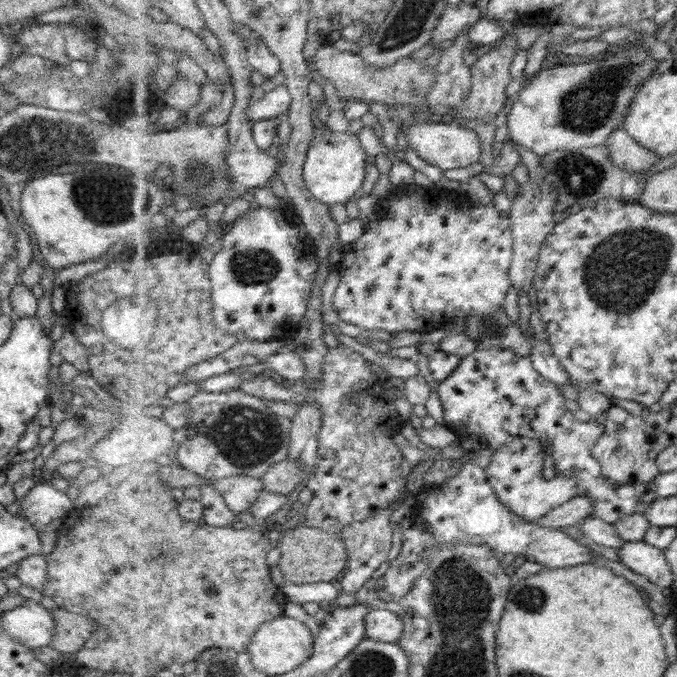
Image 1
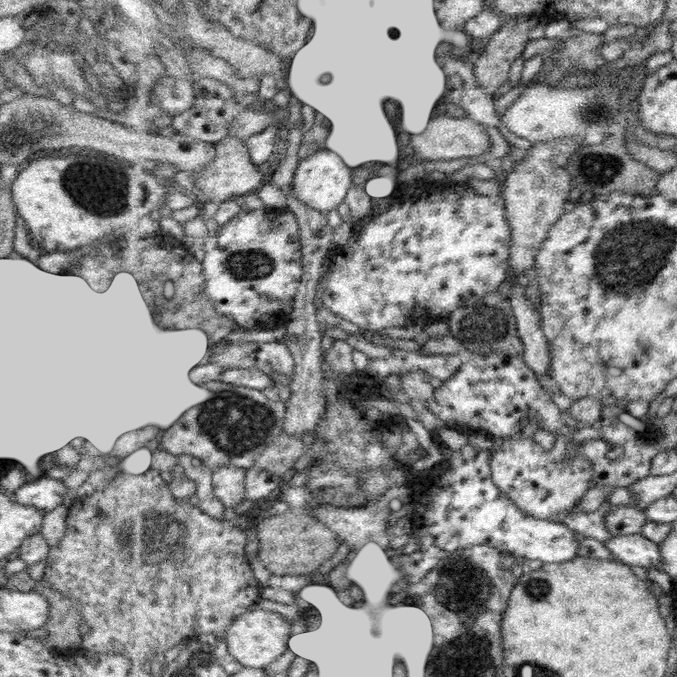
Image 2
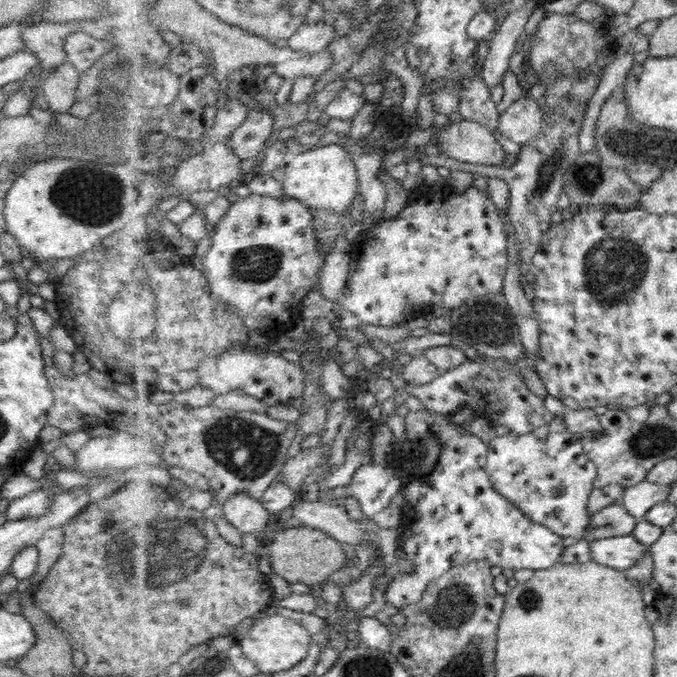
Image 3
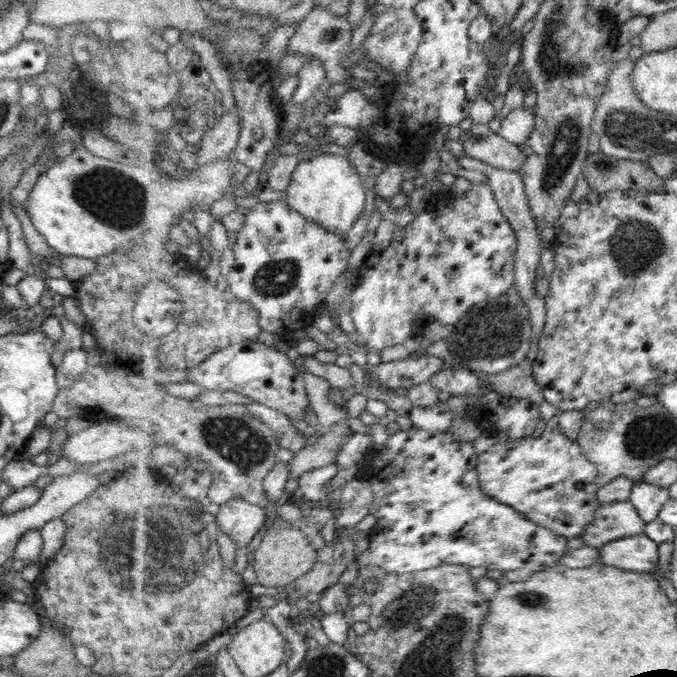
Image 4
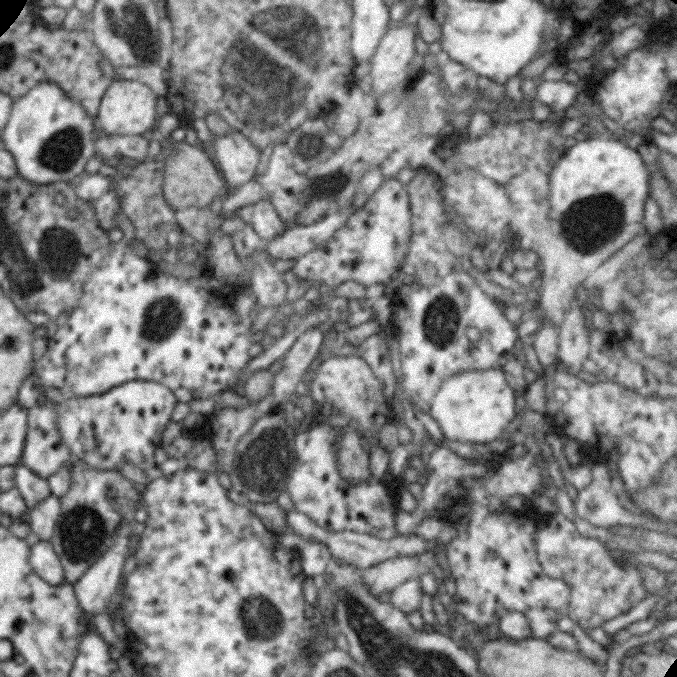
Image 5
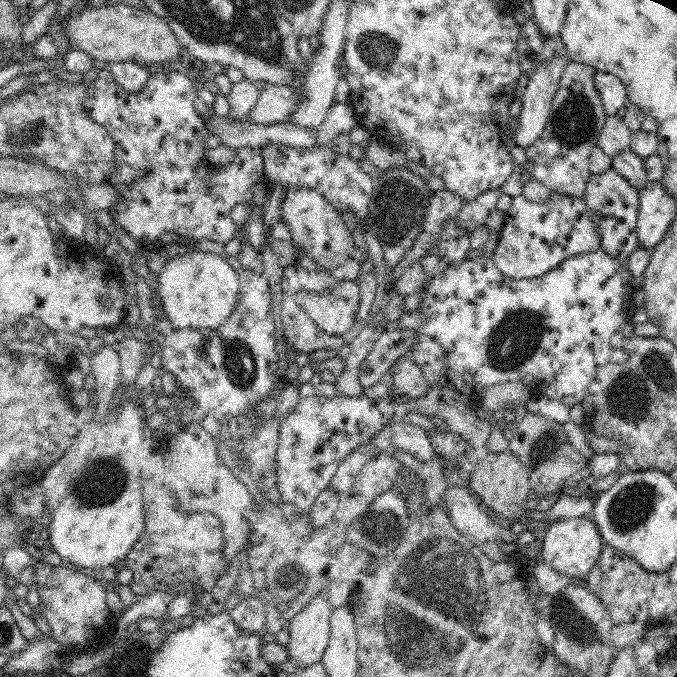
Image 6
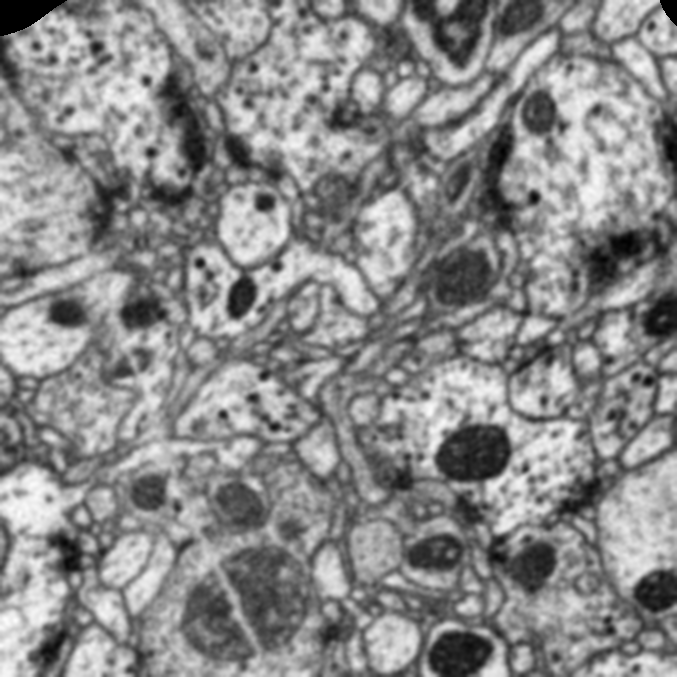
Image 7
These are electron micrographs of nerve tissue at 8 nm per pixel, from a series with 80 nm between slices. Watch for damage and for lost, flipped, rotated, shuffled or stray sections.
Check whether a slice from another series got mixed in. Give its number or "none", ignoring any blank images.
none

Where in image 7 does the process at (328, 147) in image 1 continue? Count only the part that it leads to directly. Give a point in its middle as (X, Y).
(256, 225)

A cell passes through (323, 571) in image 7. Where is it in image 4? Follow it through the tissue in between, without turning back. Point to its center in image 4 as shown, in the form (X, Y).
(242, 521)

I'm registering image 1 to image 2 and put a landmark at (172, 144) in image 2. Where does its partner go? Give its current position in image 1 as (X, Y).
(173, 141)

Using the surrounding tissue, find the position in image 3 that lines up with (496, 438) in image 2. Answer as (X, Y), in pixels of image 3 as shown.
(494, 433)

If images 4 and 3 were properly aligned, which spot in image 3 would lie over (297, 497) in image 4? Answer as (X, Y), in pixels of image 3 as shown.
(307, 495)

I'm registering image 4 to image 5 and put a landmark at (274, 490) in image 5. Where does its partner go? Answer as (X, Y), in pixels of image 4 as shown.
(510, 305)

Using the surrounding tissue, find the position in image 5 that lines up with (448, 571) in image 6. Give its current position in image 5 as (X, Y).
(254, 96)

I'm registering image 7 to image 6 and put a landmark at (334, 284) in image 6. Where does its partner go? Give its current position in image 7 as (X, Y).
(363, 298)

